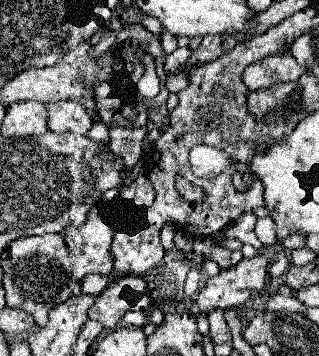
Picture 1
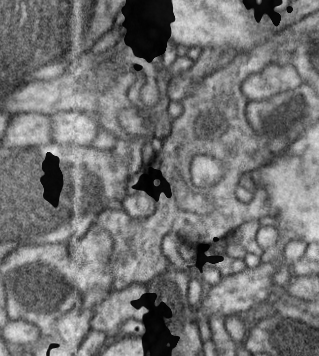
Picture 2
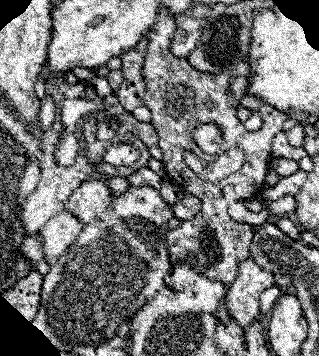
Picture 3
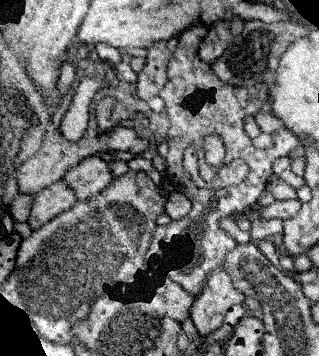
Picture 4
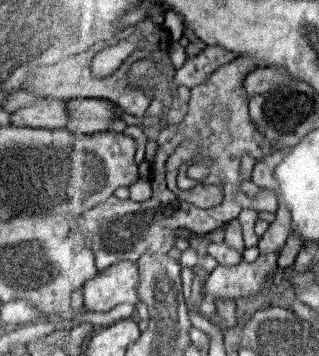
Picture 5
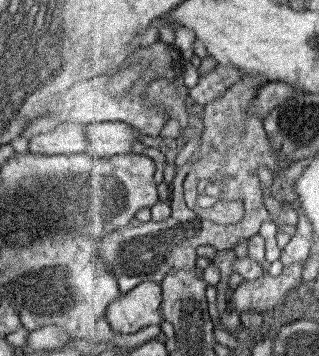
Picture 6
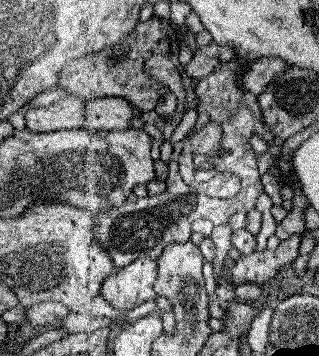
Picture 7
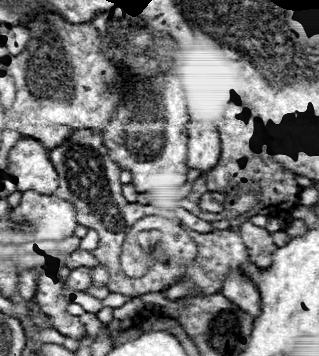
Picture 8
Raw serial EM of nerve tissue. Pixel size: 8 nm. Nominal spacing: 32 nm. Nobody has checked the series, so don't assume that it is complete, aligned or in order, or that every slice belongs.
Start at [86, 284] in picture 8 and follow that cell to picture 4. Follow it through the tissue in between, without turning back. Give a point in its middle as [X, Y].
[286, 209]

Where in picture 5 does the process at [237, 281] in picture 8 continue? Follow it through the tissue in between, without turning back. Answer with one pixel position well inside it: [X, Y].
[265, 79]

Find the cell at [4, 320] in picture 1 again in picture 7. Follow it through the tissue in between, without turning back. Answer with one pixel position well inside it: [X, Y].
[48, 314]

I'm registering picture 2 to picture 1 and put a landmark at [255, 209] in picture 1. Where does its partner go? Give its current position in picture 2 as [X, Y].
[257, 218]

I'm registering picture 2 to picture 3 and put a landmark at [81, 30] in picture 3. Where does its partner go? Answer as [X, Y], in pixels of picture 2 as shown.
[194, 5]

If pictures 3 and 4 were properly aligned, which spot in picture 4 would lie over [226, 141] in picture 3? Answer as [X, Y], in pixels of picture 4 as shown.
[231, 153]

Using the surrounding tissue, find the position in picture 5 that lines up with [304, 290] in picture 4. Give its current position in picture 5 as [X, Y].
[193, 333]

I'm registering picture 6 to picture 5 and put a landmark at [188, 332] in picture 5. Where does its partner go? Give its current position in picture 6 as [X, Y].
[215, 350]

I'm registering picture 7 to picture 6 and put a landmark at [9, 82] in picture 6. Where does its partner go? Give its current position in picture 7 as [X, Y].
[4, 58]

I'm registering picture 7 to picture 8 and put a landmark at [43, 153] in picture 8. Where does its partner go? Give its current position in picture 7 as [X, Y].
[117, 273]

